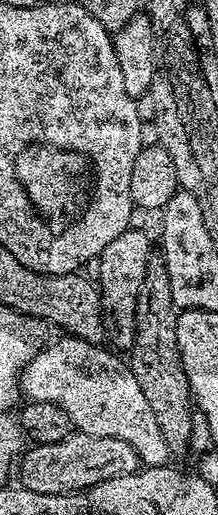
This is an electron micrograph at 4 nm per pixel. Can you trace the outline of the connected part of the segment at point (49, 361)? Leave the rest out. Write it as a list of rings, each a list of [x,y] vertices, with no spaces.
[[[70,334],[64,337],[56,344],[48,343],[40,348],[38,354],[25,365],[21,373],[22,395],[28,401],[55,403],[80,432],[101,438],[121,438],[121,442],[129,442],[144,465],[166,465],[169,449],[165,434],[161,434],[161,426],[157,426],[157,418],[153,418],[153,406],[149,406],[149,401],[145,399],[141,385],[131,372],[130,363],[124,357],[123,360],[119,357],[122,355],[99,344],[90,344],[88,340],[80,340]]]

